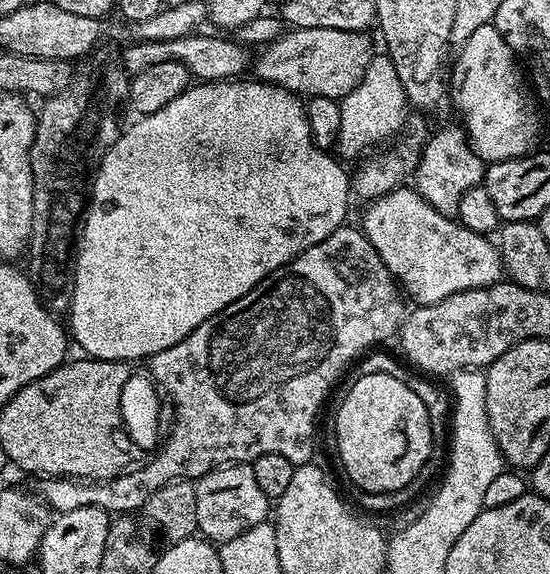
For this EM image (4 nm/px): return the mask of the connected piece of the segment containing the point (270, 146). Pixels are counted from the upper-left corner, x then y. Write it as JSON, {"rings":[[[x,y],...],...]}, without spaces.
{"rings":[[[226,80],[206,82],[188,86],[177,100],[169,100],[161,112],[144,114],[131,127],[124,129],[116,142],[105,152],[95,181],[91,183],[91,200],[87,204],[87,216],[83,220],[83,233],[77,243],[79,255],[75,261],[75,283],[69,317],[69,334],[88,358],[100,358],[102,362],[134,363],[134,358],[149,360],[157,352],[171,348],[193,328],[197,328],[209,316],[221,312],[233,300],[241,300],[261,280],[265,280],[277,268],[296,258],[305,248],[321,244],[347,218],[347,197],[353,191],[349,174],[343,171],[344,163],[316,146],[309,132],[309,120],[300,95],[292,94],[284,86],[273,86],[269,82],[250,80]]]}

